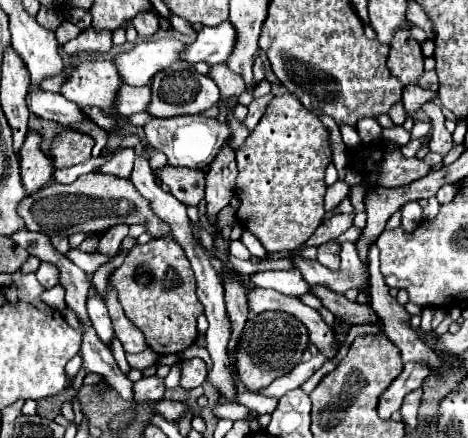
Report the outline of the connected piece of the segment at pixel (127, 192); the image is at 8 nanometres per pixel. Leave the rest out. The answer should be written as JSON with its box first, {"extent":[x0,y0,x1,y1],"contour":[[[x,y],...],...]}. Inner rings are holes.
{"extent":[17,174,171,238],"contour":[[[83,174],[75,182],[63,186],[63,184],[49,184],[43,190],[35,192],[33,196],[23,198],[17,212],[25,220],[25,226],[33,232],[41,232],[45,236],[65,234],[71,236],[75,232],[103,232],[115,224],[141,224],[147,220],[147,232],[155,238],[171,236],[171,228],[163,224],[153,210],[149,208],[149,202],[133,188],[133,184],[125,178],[117,178],[113,174]]]}

